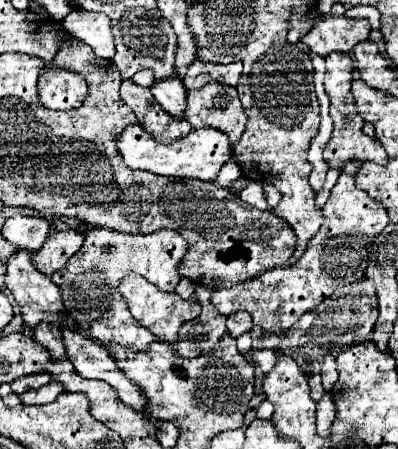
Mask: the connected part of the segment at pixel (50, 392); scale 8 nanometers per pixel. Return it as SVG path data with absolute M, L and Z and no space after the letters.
M49 382L47 386L43 386L43 388L39 388L39 390L23 392L19 398L21 398L21 402L27 404L27 406L29 406L29 404L39 406L39 404L49 404L49 402L53 402L61 392L63 392L63 386L59 386L59 382Z

